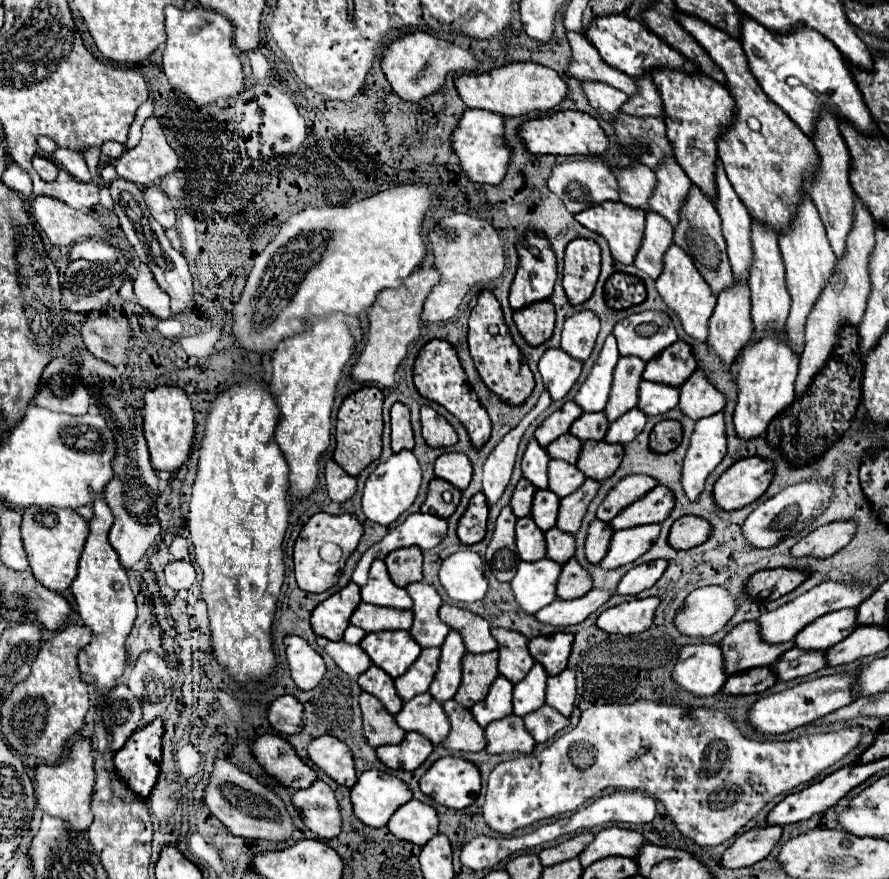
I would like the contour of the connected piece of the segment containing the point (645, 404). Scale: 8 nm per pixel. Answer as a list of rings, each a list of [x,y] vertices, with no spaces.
[[[640,382],[638,390],[638,408],[646,416],[658,416],[664,414],[678,404],[678,388],[668,388],[666,384],[654,384],[654,382]]]

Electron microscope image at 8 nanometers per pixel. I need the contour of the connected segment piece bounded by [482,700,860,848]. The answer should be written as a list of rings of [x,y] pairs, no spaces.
[[[650,700],[592,706],[582,712],[574,730],[556,738],[540,754],[500,762],[490,772],[482,814],[492,830],[512,834],[516,828],[530,826],[538,820],[574,812],[604,788],[640,790],[648,796],[656,796],[666,806],[668,816],[682,836],[704,848],[718,846],[732,838],[774,796],[792,792],[796,786],[810,782],[822,770],[846,756],[858,742],[858,728],[802,736],[790,742],[758,742],[744,738],[724,712],[714,712],[710,708],[698,708],[692,714],[684,714],[680,706]]]

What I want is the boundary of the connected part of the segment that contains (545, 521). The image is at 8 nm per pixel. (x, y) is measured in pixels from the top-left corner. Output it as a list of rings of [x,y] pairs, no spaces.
[[[536,490],[530,516],[534,518],[536,526],[542,532],[554,528],[556,516],[558,516],[558,502],[560,502],[560,498],[554,492],[550,492],[550,490]]]

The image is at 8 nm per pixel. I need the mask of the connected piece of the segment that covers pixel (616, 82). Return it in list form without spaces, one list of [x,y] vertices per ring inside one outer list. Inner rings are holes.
[[[566,32],[570,46],[572,46],[572,62],[570,62],[570,74],[574,78],[582,80],[598,80],[604,84],[610,84],[612,88],[618,88],[626,92],[626,96],[638,94],[636,80],[626,76],[624,72],[608,66],[600,52],[594,48],[590,40],[586,40],[584,34],[580,32]]]

